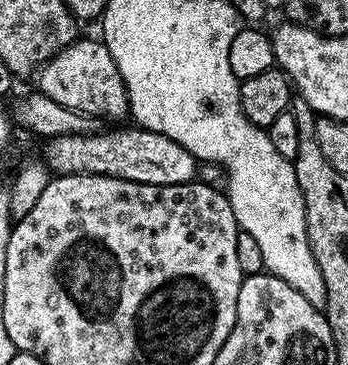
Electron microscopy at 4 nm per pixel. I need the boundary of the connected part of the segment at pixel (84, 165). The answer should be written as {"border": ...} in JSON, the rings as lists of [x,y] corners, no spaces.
{"border":[[[129,125],[126,131],[103,131],[88,135],[59,135],[48,140],[44,144],[44,166],[54,176],[106,175],[143,185],[183,185],[198,178],[197,158],[187,153],[179,141],[163,137],[163,133],[146,131],[136,125]]]}

